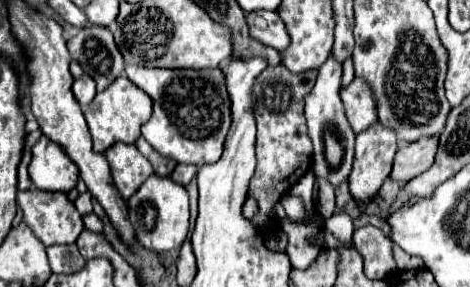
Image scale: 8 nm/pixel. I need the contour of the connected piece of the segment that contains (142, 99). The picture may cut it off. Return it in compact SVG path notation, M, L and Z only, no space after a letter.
M123 75L117 77L111 83L111 87L95 95L95 99L89 103L85 111L85 119L93 135L93 151L103 153L117 141L135 143L135 139L141 135L141 125L149 121L149 117L151 117L151 97L137 85L133 85L127 77Z

